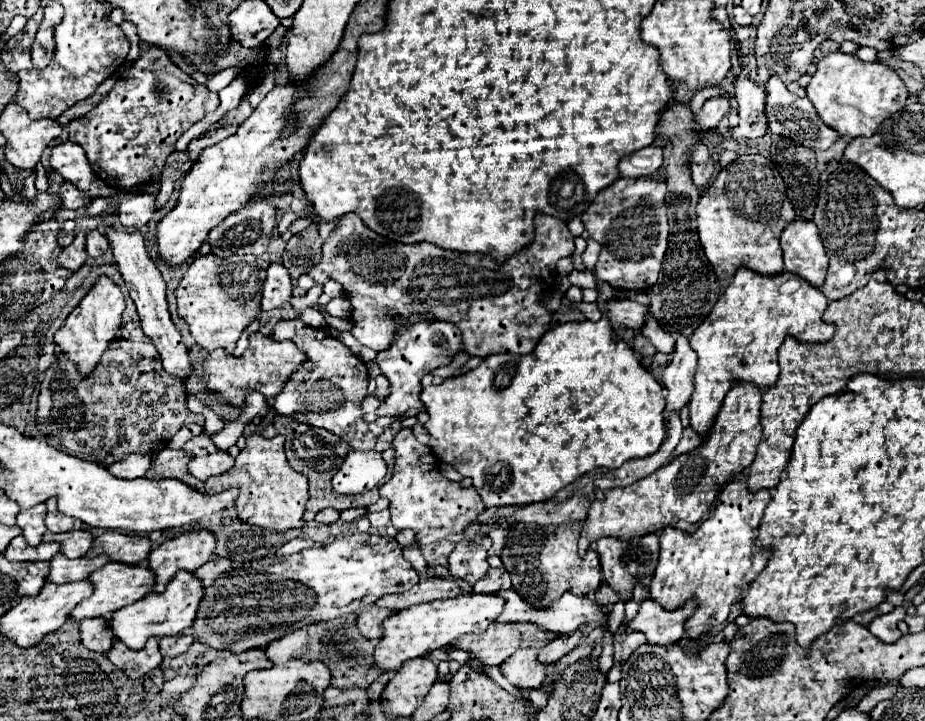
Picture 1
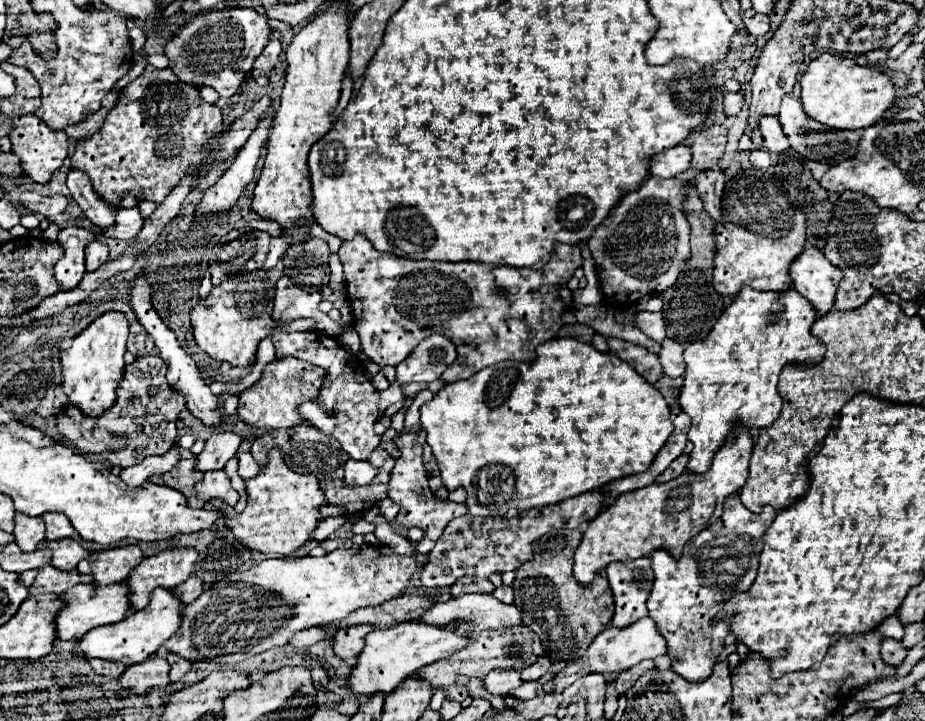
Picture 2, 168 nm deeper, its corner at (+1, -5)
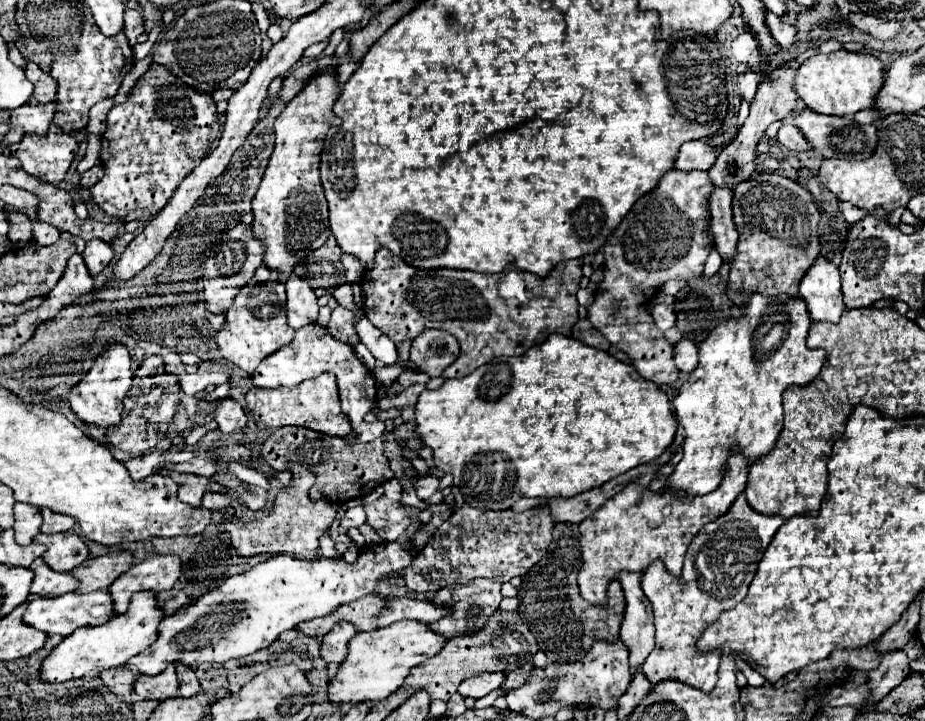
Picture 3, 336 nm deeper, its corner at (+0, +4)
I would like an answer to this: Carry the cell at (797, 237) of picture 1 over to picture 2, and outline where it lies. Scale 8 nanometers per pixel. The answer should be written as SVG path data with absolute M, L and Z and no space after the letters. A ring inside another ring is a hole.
M806 247L792 263L790 277L794 281L794 289L812 303L818 315L826 315L834 307L842 271L834 267L820 249Z

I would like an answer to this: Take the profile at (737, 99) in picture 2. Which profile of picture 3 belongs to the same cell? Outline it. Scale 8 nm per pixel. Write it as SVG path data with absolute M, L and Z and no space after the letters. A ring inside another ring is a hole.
M745 72L745 74L739 74L737 82L739 82L739 92L741 92L741 100L747 100L751 102L755 92L757 92L757 86L759 86L759 80L761 76L755 74L755 72Z

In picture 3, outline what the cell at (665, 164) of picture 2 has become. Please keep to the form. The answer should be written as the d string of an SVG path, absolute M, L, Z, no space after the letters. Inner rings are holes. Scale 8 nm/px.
M689 140L689 142L683 142L679 148L675 158L675 168L677 170L709 170L715 158L717 158L717 152L709 144L705 144L703 140Z

